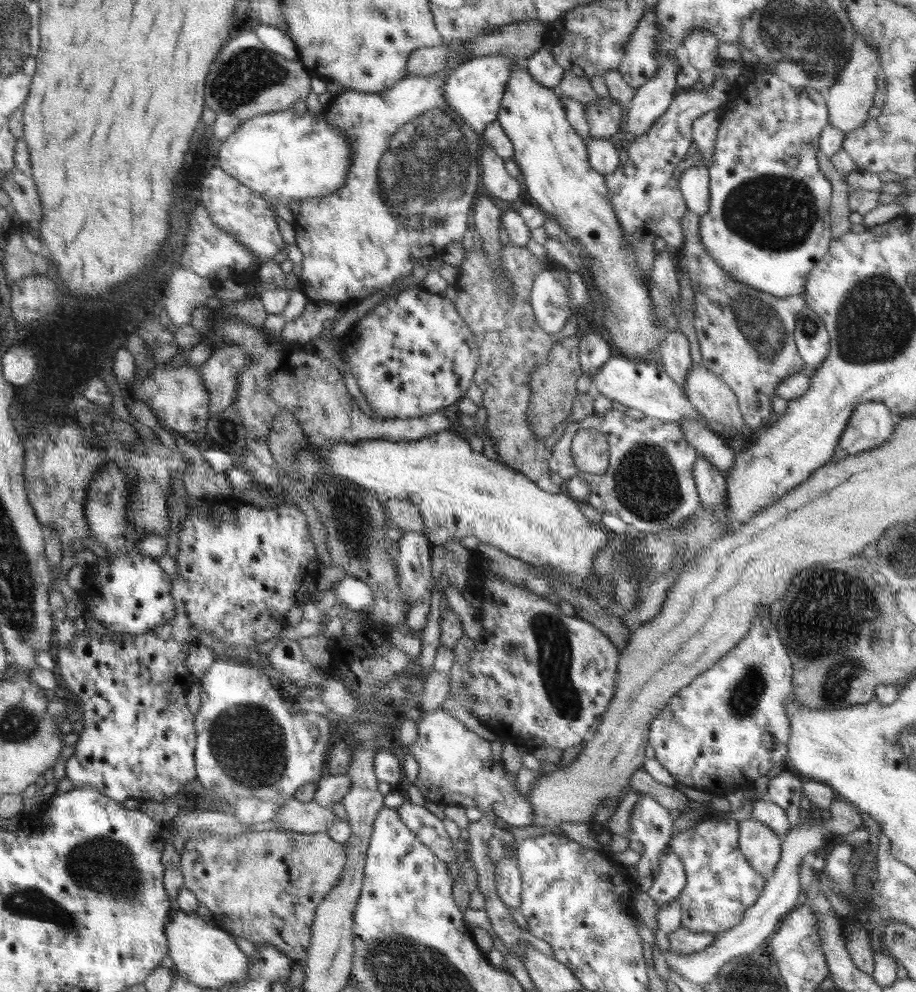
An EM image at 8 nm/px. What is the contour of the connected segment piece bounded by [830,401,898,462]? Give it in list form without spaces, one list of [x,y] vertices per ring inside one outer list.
[[[862,402],[853,408],[846,429],[839,437],[830,462],[844,460],[849,455],[860,455],[866,450],[892,439],[898,418],[883,402]]]

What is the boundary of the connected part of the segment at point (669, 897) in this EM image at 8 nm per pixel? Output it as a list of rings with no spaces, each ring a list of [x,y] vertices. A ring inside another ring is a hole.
[[[672,852],[663,856],[657,871],[658,875],[653,876],[652,887],[647,893],[662,909],[671,904],[672,900],[677,898],[680,891],[685,887],[686,873],[682,860]]]

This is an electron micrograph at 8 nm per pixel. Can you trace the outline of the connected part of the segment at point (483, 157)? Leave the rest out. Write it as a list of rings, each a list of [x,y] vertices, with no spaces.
[[[488,141],[480,152],[479,166],[482,168],[482,184],[486,186],[496,198],[501,198],[518,206],[522,196],[520,184],[516,178],[506,170],[505,159],[490,147]]]

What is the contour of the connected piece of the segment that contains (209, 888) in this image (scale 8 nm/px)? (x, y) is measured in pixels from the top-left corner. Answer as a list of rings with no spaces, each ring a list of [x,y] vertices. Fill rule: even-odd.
[[[273,828],[269,832],[246,832],[223,837],[218,834],[190,836],[180,854],[184,886],[189,888],[200,903],[222,918],[222,928],[242,936],[255,946],[270,944],[284,952],[290,960],[303,963],[311,945],[311,928],[317,907],[330,889],[340,881],[346,865],[344,844],[334,842],[327,832],[300,834]]]

